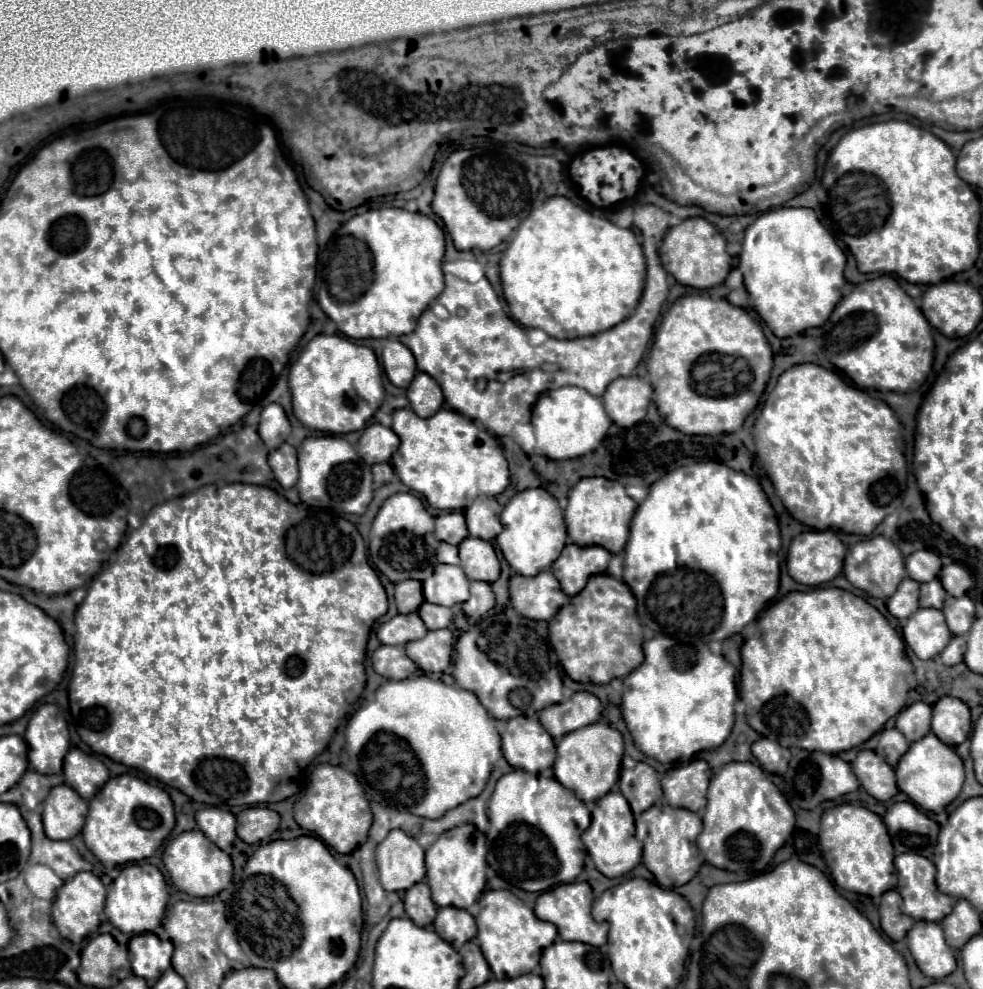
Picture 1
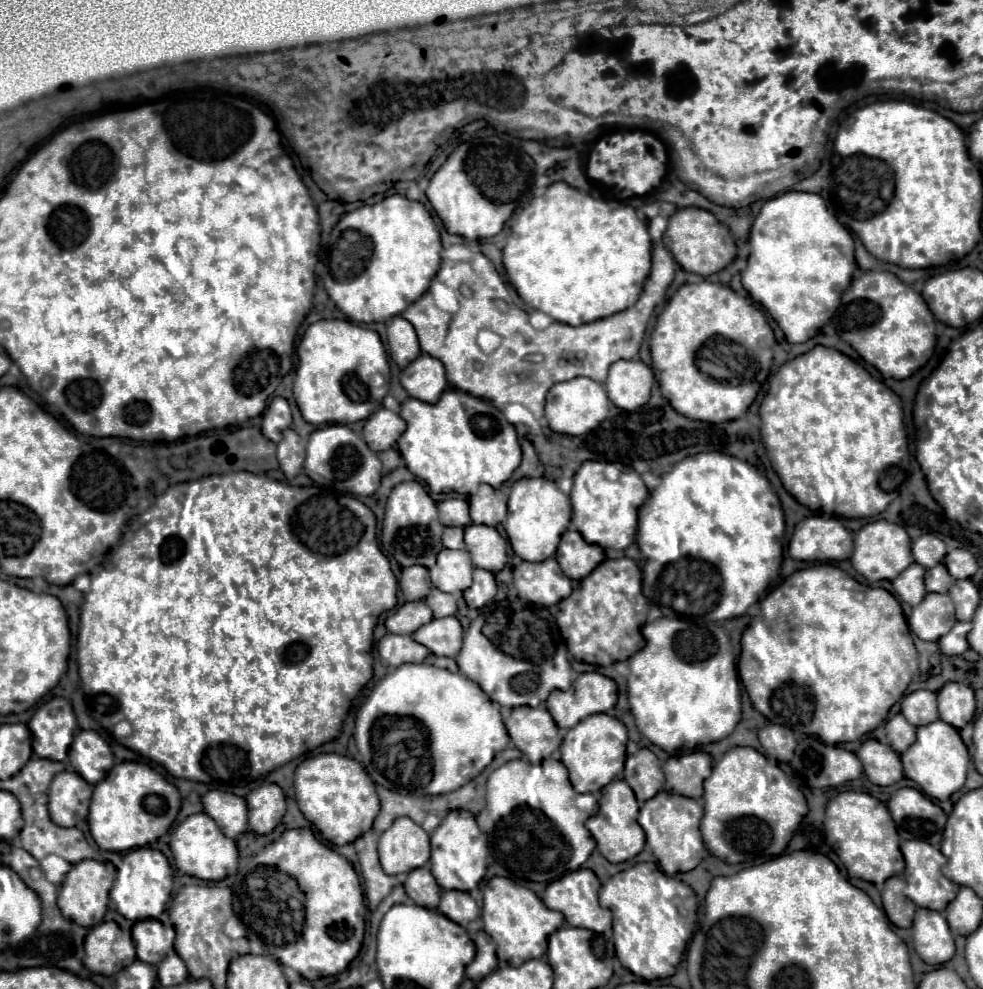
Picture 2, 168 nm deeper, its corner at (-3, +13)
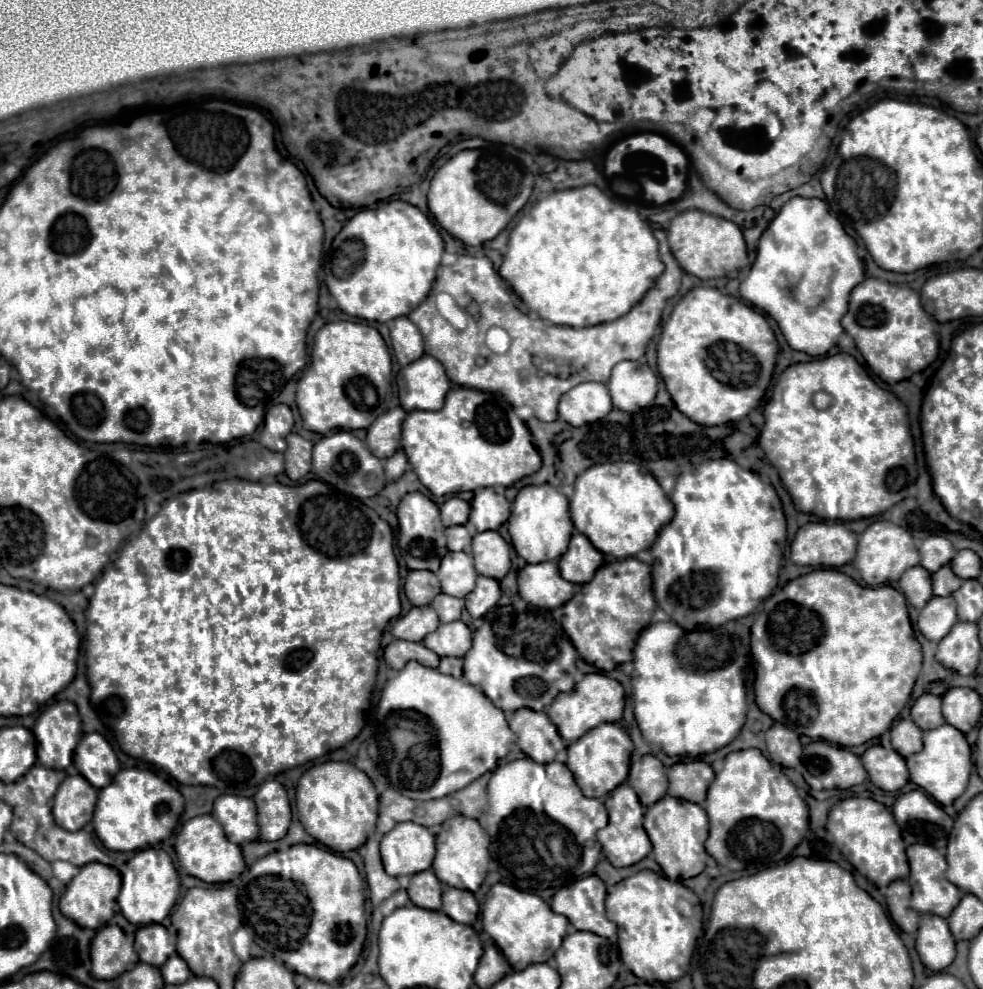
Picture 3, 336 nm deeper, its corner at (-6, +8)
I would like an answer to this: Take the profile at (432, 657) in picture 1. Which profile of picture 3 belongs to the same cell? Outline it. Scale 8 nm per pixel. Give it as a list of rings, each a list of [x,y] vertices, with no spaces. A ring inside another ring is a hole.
[[[462,621],[444,623],[422,641],[440,657],[464,657],[472,643],[472,633]]]

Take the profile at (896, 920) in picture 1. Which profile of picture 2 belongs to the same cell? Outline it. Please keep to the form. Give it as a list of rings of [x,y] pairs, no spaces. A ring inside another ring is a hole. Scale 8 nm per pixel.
[[[891,878],[885,882],[883,888],[883,908],[887,918],[897,926],[897,928],[911,928],[913,924],[913,914],[917,906],[903,894],[903,882],[901,878]]]

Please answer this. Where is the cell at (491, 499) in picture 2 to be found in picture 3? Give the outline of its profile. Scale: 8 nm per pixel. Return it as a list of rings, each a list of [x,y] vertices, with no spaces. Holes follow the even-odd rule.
[[[492,487],[478,489],[474,493],[470,507],[470,523],[476,527],[476,531],[498,529],[510,517],[510,503]]]

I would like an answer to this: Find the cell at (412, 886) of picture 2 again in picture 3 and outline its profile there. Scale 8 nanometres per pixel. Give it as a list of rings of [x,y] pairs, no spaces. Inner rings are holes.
[[[432,869],[416,873],[410,877],[410,887],[408,887],[408,897],[414,905],[422,909],[440,909],[440,897],[442,897],[442,885],[438,883],[436,875]]]

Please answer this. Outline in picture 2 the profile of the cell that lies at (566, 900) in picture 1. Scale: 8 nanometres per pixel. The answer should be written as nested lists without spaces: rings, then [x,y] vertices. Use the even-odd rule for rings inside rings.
[[[575,870],[565,874],[563,878],[551,882],[545,890],[543,902],[547,908],[557,910],[565,916],[565,920],[571,926],[579,926],[579,928],[587,928],[587,930],[595,930],[595,932],[605,932],[611,928],[611,912],[607,908],[601,908],[597,902],[597,892],[599,892],[599,878],[591,872],[591,870]]]

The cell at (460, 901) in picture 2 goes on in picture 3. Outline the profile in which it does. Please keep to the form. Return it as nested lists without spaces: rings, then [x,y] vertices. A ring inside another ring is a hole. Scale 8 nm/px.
[[[446,889],[442,893],[442,911],[456,923],[472,925],[478,917],[478,903],[470,891]]]

